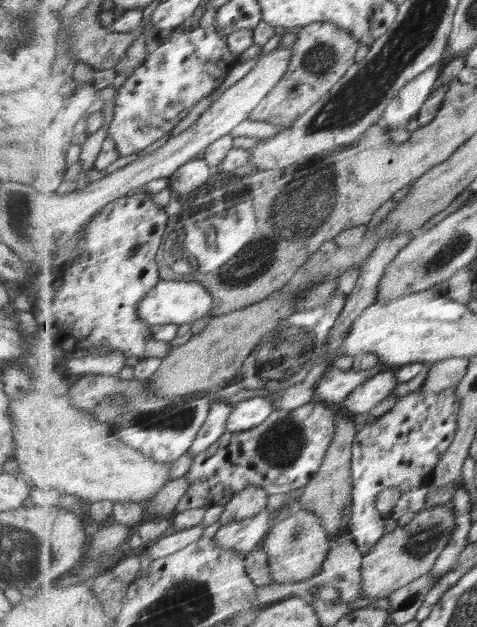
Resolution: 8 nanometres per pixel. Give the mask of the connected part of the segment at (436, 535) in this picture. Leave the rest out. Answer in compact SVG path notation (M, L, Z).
M452 501L443 507L425 507L414 515L414 519L404 527L396 528L382 538L363 561L364 598L381 600L390 598L400 588L410 585L422 576L429 574L438 564L439 557L450 545L454 537L456 517Z

